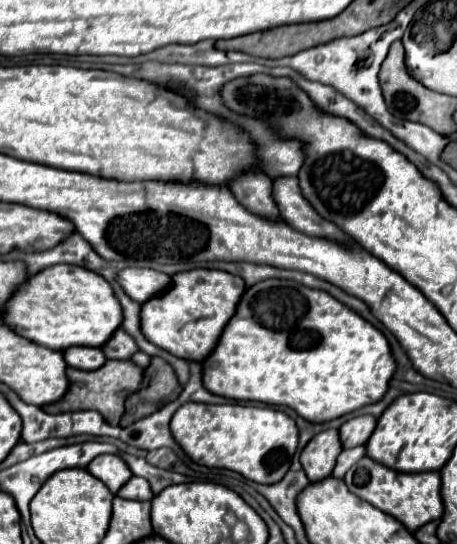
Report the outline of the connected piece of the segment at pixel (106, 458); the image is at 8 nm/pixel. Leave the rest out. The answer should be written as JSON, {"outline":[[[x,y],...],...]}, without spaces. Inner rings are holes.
{"outline":[[[101,454],[87,468],[95,478],[99,478],[113,494],[133,476],[129,466],[117,454]]]}

